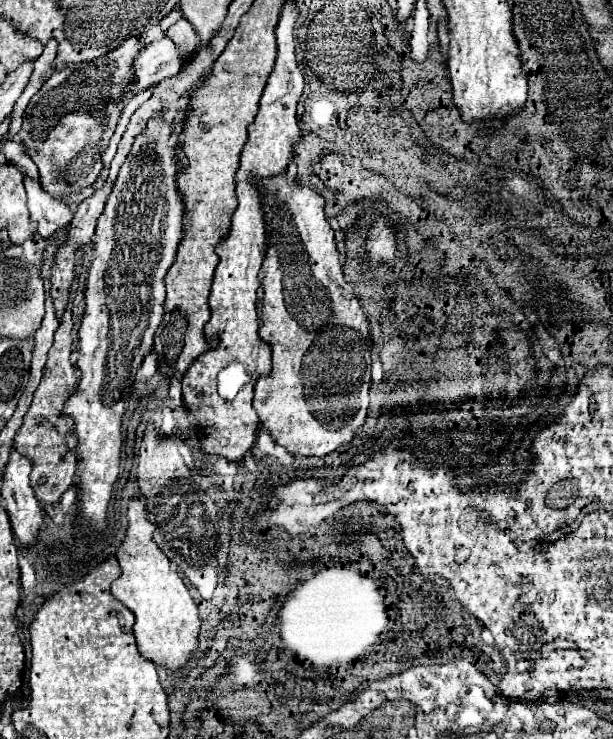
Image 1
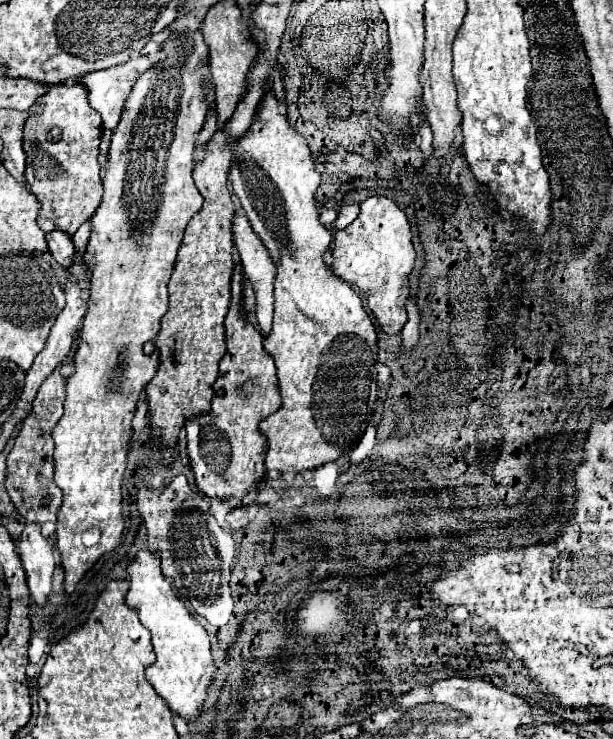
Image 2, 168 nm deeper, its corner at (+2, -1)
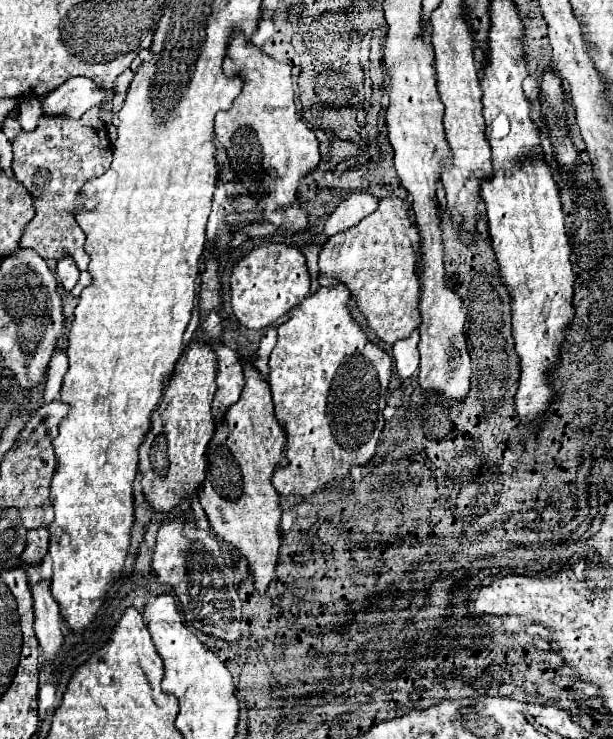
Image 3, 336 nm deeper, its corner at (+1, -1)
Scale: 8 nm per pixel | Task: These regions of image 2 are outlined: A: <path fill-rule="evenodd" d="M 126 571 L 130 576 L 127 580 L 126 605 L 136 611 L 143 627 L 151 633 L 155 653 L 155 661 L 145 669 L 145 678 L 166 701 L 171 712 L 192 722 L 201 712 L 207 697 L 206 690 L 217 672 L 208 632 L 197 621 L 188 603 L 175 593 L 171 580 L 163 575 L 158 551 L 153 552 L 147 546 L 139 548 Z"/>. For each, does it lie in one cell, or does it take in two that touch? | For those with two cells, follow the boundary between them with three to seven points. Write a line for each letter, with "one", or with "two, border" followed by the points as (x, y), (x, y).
A: one

